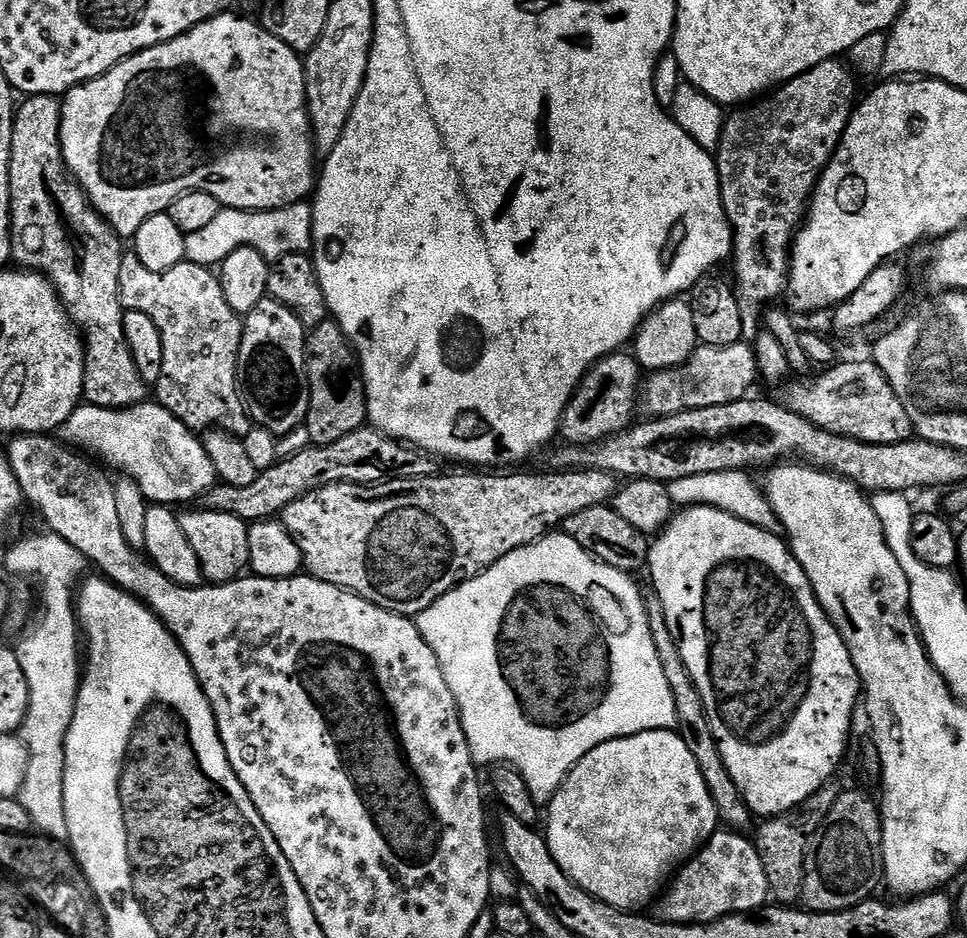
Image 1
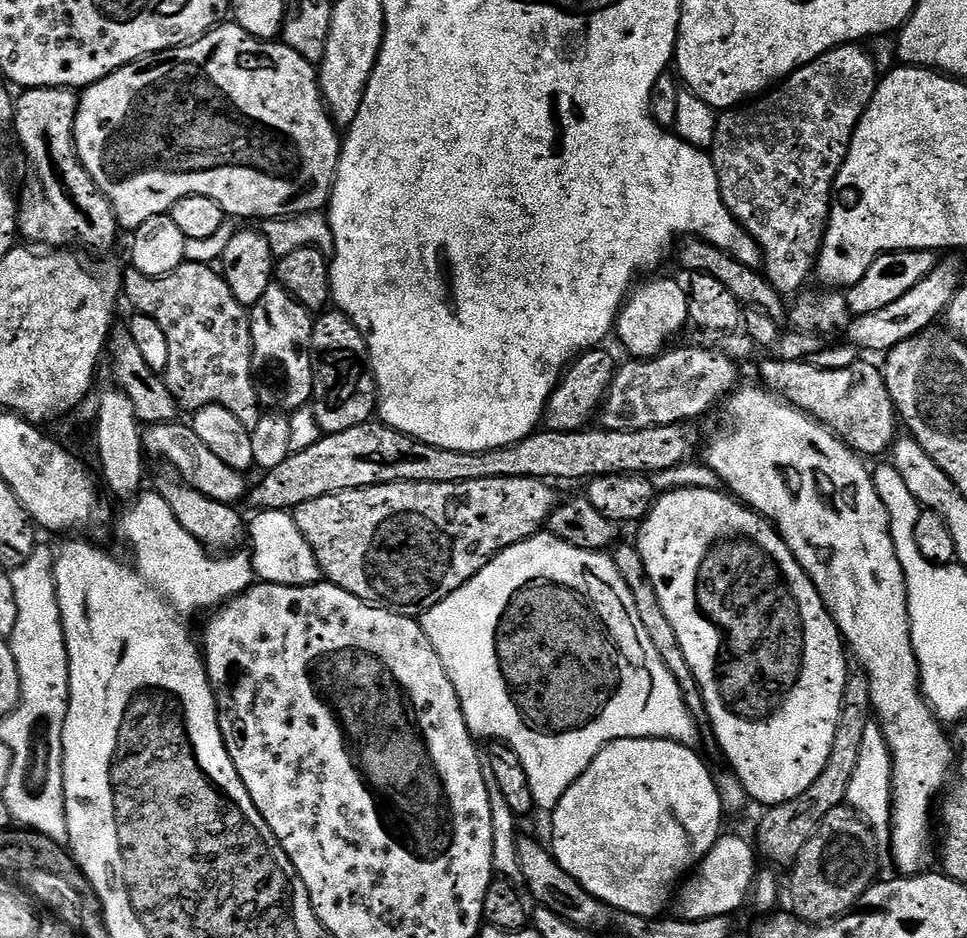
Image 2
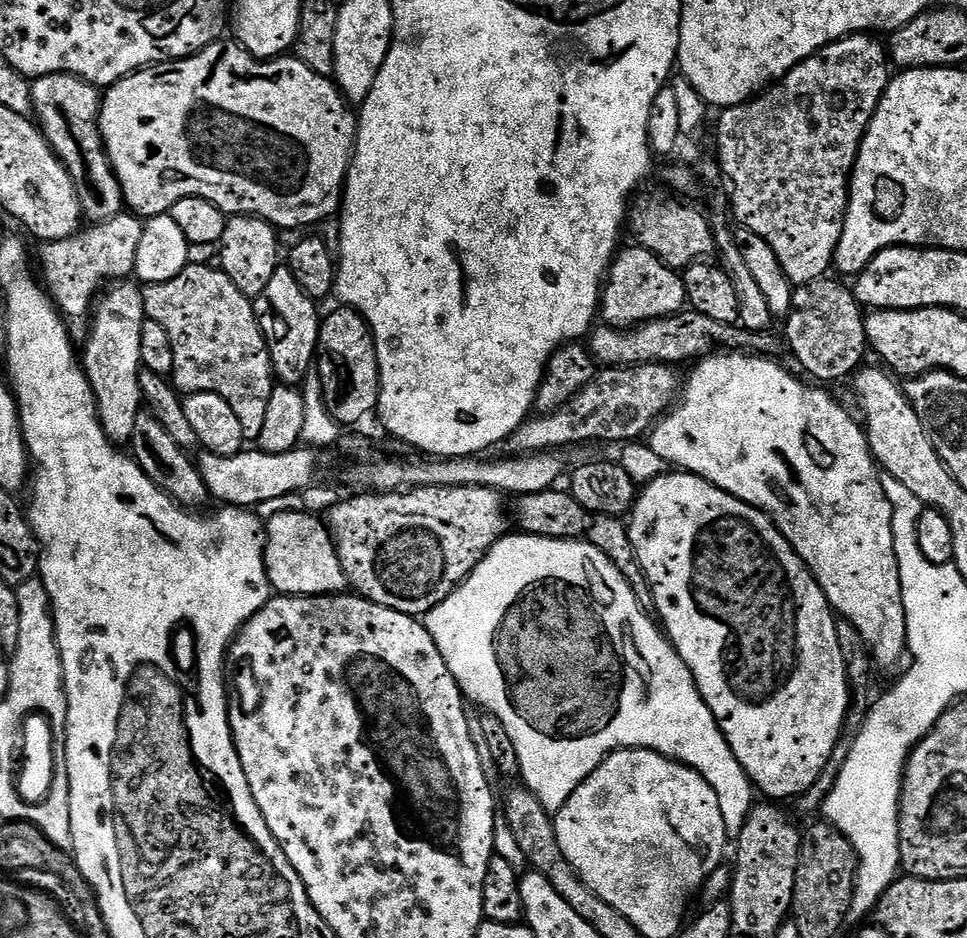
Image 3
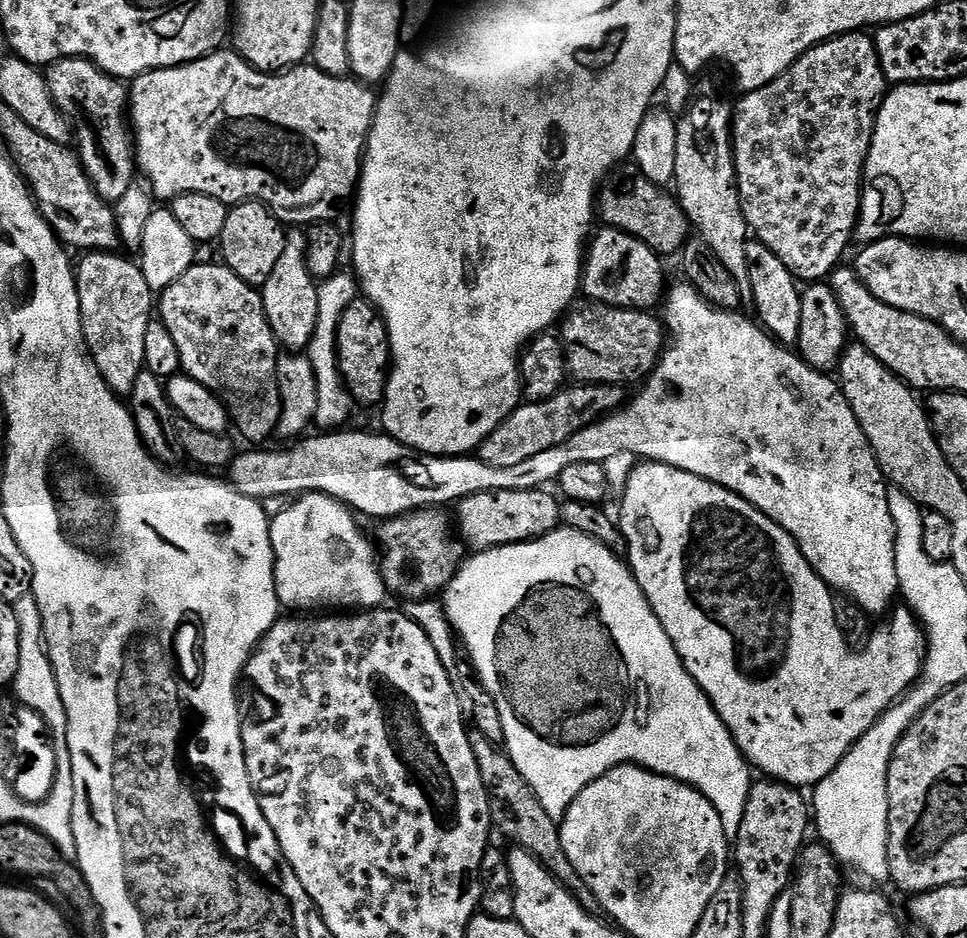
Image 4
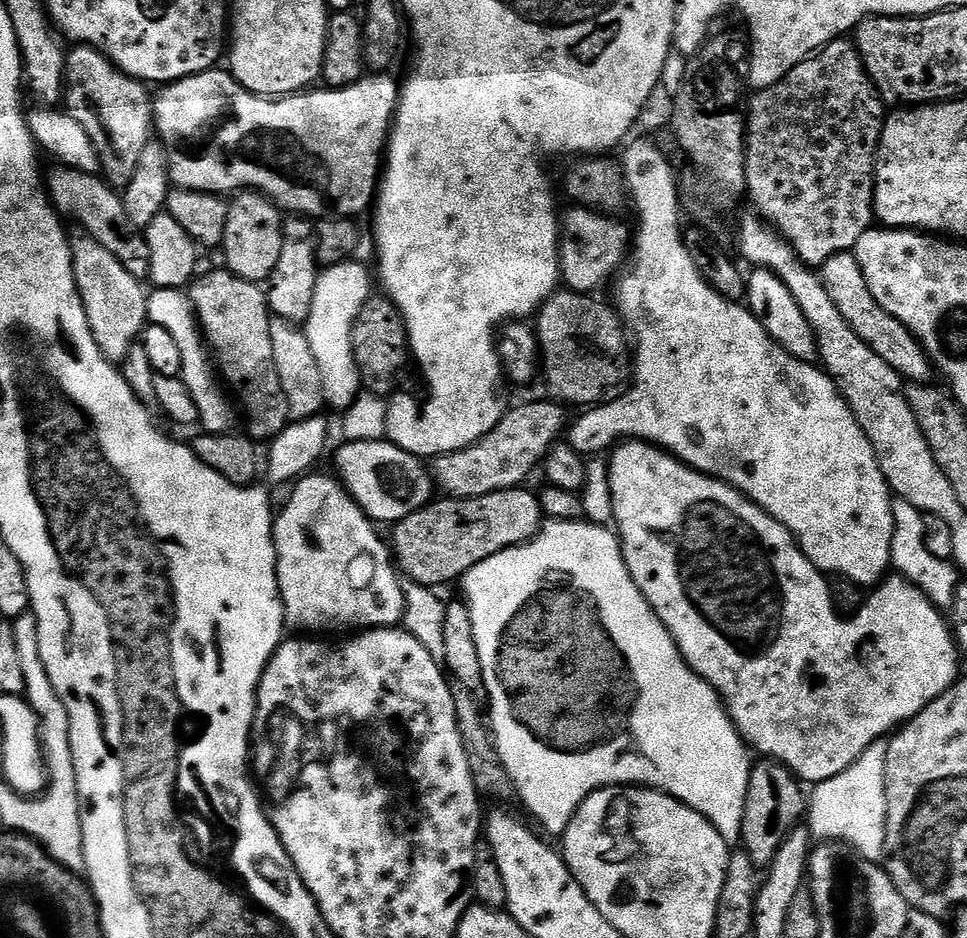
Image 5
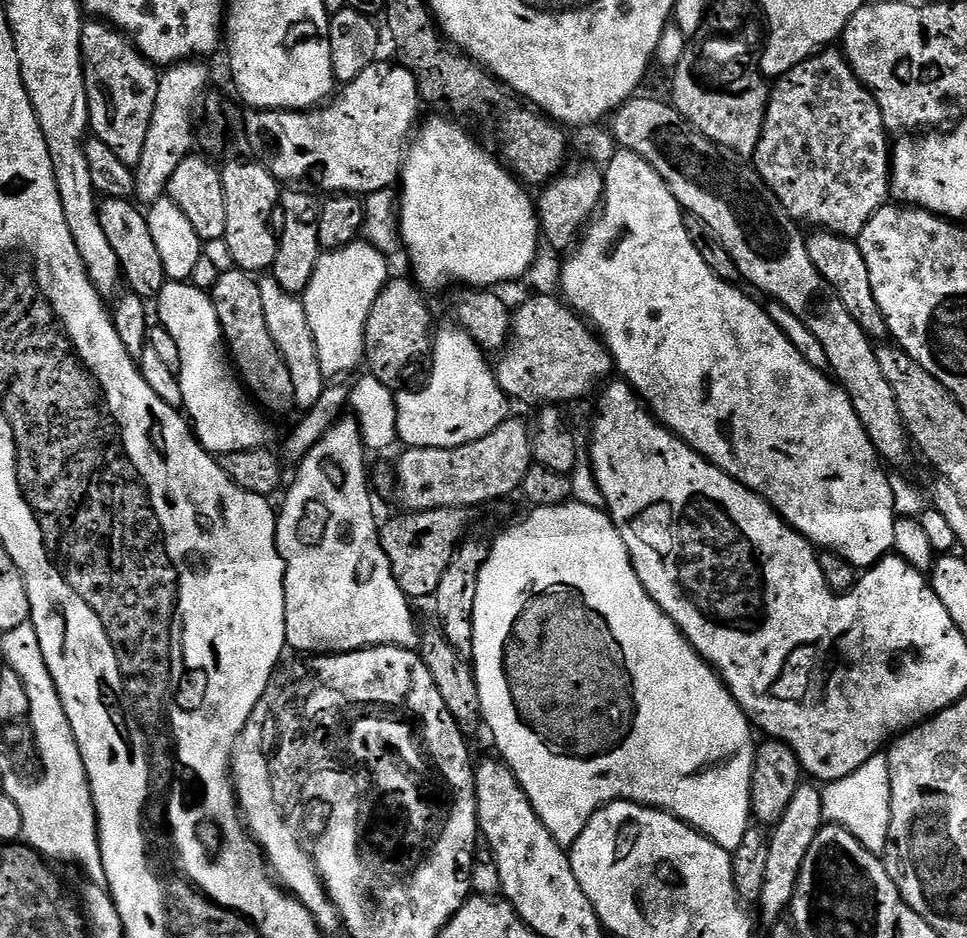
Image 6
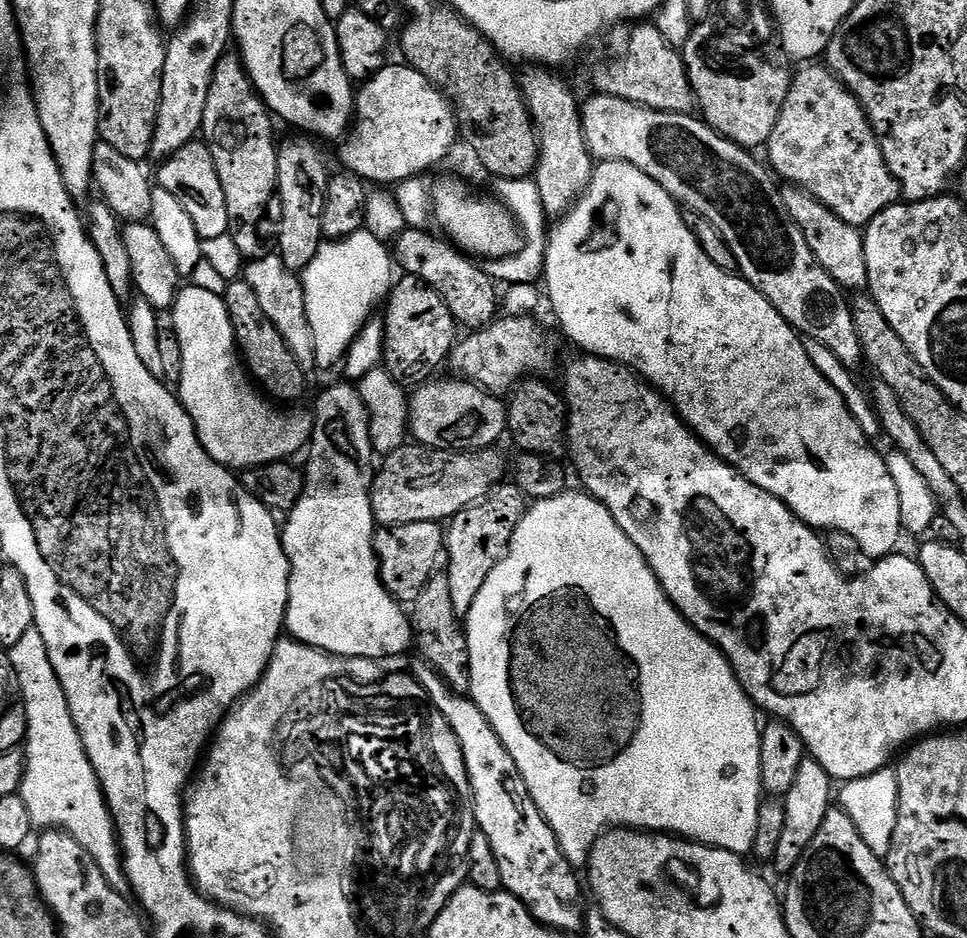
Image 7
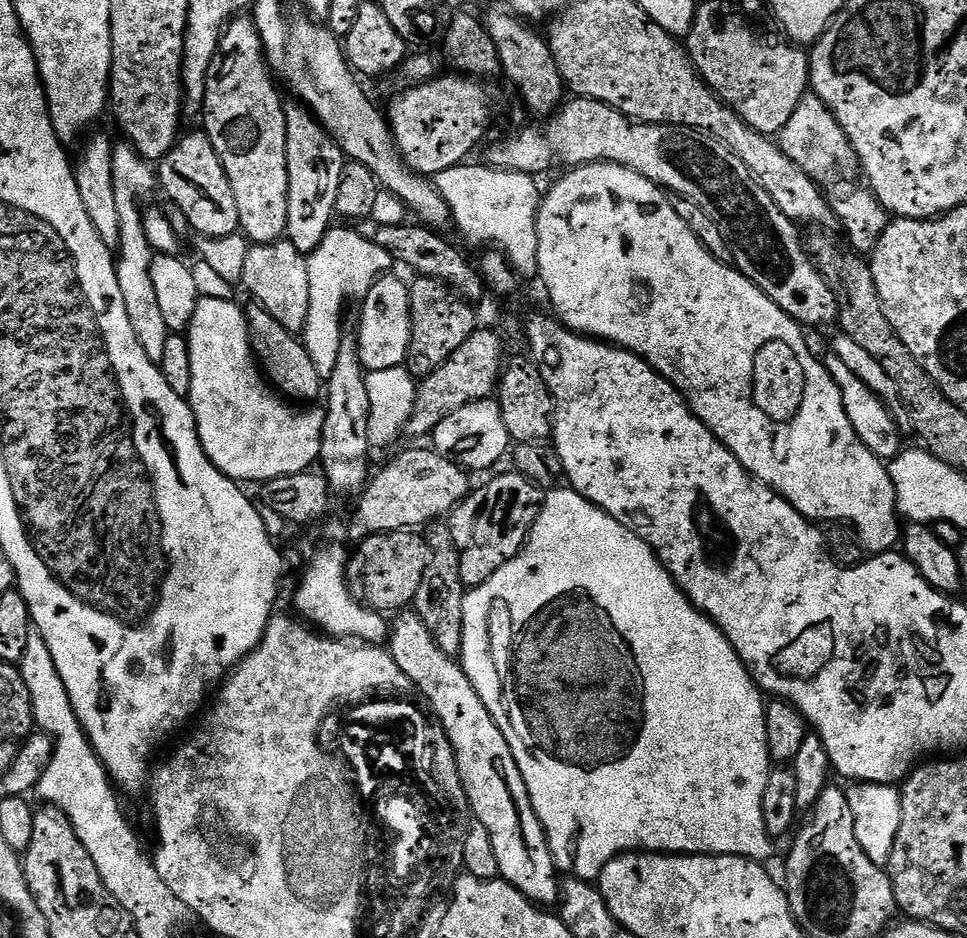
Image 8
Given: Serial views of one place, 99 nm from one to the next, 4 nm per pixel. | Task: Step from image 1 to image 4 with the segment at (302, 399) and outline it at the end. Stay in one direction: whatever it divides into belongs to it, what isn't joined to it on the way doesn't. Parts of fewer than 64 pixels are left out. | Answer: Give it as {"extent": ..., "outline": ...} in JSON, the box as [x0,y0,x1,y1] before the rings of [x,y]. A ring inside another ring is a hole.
{"extent":[262,230,318,354],"outline":[[[300,230],[289,231],[284,237],[282,255],[262,289],[264,313],[270,322],[270,330],[276,336],[277,345],[292,354],[307,349],[318,322],[318,281],[306,266],[307,249],[307,235]]]}

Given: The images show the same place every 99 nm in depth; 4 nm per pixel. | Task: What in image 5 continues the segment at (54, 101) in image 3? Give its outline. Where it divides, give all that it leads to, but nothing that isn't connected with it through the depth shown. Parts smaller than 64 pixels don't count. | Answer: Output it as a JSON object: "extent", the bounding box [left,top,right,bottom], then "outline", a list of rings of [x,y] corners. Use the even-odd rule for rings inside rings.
{"extent":[66,46,154,162],"outline":[[[87,46],[73,47],[67,53],[66,84],[67,87],[72,87],[68,92],[68,104],[72,108],[77,108],[72,110],[80,113],[87,110],[88,100],[93,100],[101,118],[104,119],[104,128],[108,131],[108,140],[112,143],[113,150],[122,159],[135,162],[147,149],[144,147],[148,144],[148,128],[150,132],[154,124],[154,110],[144,110],[144,102],[150,94],[142,94],[145,88],[143,83],[134,86],[134,83],[128,82],[128,77],[122,78],[121,71],[114,74],[114,70],[108,70],[106,62],[102,62],[104,56],[103,52],[92,54],[92,48]]]}

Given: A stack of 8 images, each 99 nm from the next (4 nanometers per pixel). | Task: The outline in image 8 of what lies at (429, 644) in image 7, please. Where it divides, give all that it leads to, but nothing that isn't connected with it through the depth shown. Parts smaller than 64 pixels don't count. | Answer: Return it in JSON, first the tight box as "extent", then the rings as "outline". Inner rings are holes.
{"extent":[414,522,466,658],"outline":[[[433,522],[427,525],[423,537],[426,546],[430,546],[430,566],[426,566],[426,574],[422,574],[422,586],[418,586],[414,611],[418,618],[422,618],[422,622],[426,622],[426,630],[430,630],[430,638],[438,642],[438,650],[456,658],[460,656],[464,641],[466,595],[462,570],[458,562],[458,548],[454,546],[452,529],[444,522]]]}

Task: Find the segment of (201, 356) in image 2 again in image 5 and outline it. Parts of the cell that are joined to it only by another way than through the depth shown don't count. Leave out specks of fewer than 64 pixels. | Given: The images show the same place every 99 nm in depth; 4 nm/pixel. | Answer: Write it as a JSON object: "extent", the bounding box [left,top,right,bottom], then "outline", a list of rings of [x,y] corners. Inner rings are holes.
{"extent":[190,270,292,442],"outline":[[[227,270],[208,272],[202,276],[191,285],[190,295],[203,339],[214,357],[218,372],[220,367],[222,380],[224,375],[223,383],[240,388],[240,400],[252,423],[252,439],[257,442],[271,441],[274,434],[289,425],[292,406],[274,362],[274,316],[269,309],[265,289],[259,283],[243,280]]]}

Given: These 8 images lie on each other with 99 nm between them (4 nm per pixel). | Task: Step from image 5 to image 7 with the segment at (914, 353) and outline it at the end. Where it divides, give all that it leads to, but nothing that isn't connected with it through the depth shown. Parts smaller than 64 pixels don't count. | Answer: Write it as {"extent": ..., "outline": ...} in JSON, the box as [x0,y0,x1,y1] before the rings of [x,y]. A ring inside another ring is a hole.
{"extent":[780,187,868,294],"outline":[[[781,187],[780,201],[788,209],[788,217],[796,223],[798,230],[802,230],[802,238],[806,238],[806,246],[810,246],[822,270],[826,270],[826,274],[830,274],[830,278],[834,278],[834,282],[849,293],[856,294],[867,289],[868,275],[863,231],[842,222],[838,214],[822,206],[822,202],[818,202],[810,193],[803,192],[798,187]]]}

